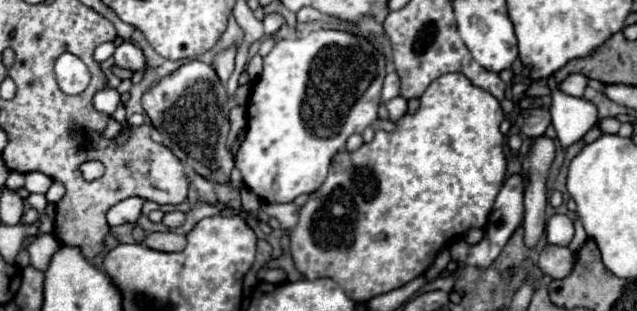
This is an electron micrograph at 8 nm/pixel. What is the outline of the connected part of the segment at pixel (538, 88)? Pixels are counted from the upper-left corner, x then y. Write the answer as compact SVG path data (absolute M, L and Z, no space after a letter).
M534 81L528 85L528 95L530 97L544 97L544 95L550 95L550 87L548 87L548 81Z

